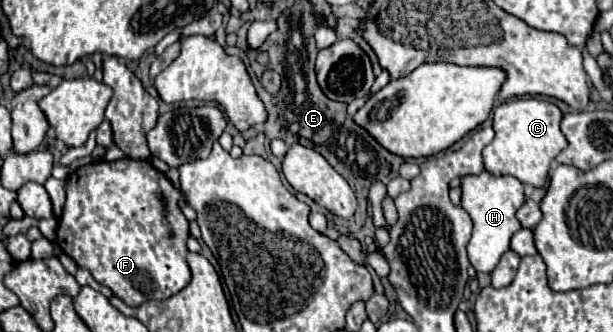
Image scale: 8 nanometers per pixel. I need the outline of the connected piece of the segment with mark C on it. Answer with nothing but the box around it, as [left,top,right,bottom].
[483,99,567,187]

